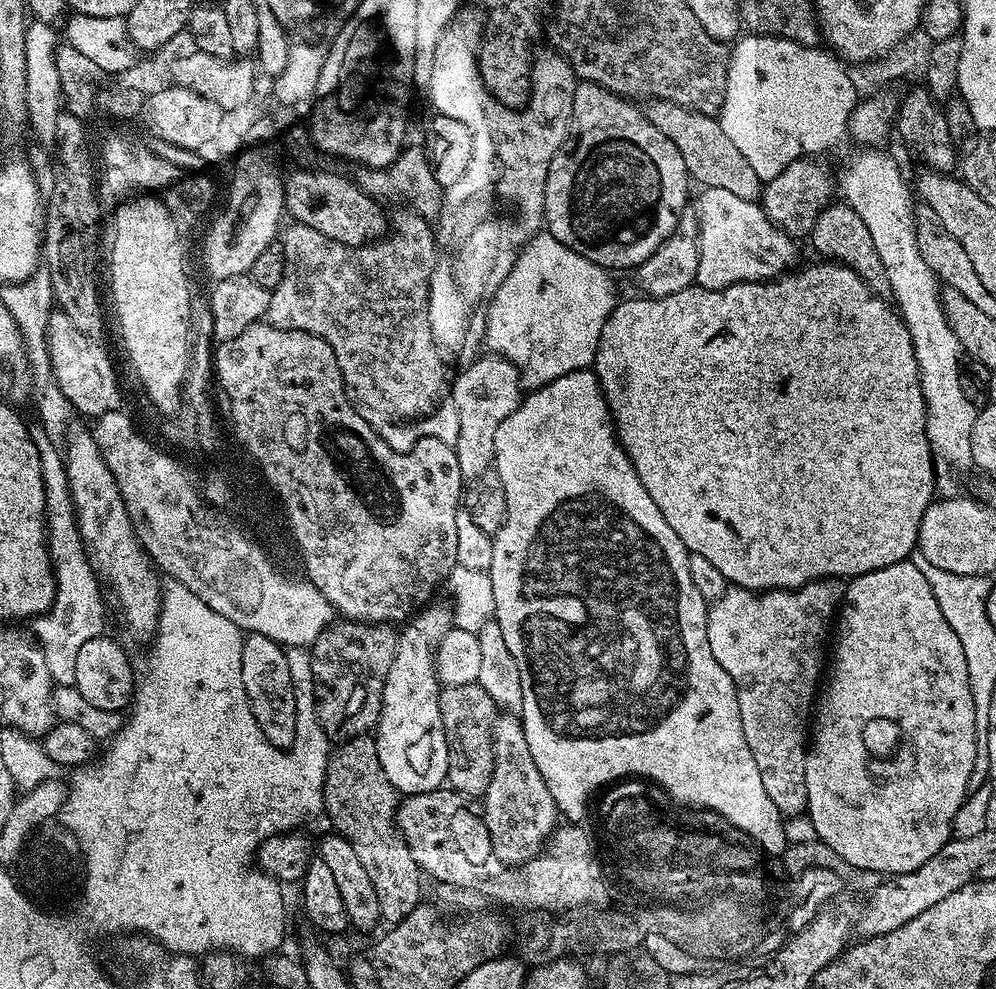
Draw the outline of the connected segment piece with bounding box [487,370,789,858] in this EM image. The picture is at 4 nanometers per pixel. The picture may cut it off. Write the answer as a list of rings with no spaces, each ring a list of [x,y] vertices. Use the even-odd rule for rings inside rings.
[[[595,371],[562,374],[562,378],[554,378],[554,382],[529,391],[521,399],[518,410],[514,410],[514,414],[498,426],[494,450],[494,471],[500,475],[502,490],[506,490],[506,522],[496,531],[494,562],[487,571],[496,607],[494,620],[501,628],[506,647],[520,671],[522,704],[518,717],[524,725],[530,754],[534,754],[534,766],[538,766],[538,774],[542,774],[546,790],[550,790],[550,798],[554,798],[557,813],[563,819],[565,816],[568,822],[583,821],[580,819],[584,816],[584,807],[595,788],[603,789],[621,778],[647,778],[655,785],[660,782],[665,784],[674,798],[696,800],[697,806],[720,808],[723,816],[730,817],[730,822],[752,832],[754,844],[761,853],[783,857],[789,845],[784,829],[785,817],[780,815],[778,806],[770,802],[770,794],[766,794],[766,786],[762,786],[762,774],[758,774],[758,762],[754,762],[754,754],[750,754],[750,746],[746,746],[734,682],[730,674],[718,666],[718,658],[714,658],[710,650],[709,601],[698,594],[690,579],[688,547],[682,538],[678,538],[678,534],[674,534],[674,530],[670,530],[670,522],[666,522],[662,510],[654,506],[654,498],[646,494],[642,478],[638,478],[630,458],[624,453],[624,447],[614,431],[605,389],[601,388]]]

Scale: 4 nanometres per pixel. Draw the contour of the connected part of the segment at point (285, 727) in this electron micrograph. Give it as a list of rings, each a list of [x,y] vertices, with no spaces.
[[[257,632],[245,635],[242,646],[242,686],[262,734],[275,748],[290,749],[294,742],[295,708],[287,651]]]

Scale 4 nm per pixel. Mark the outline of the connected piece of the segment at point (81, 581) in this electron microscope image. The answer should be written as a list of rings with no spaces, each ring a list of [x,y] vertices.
[[[39,422],[29,423],[28,433],[34,442],[34,446],[38,446],[38,458],[42,462],[42,470],[44,471],[44,488],[48,491],[46,539],[48,551],[52,554],[52,571],[56,574],[56,597],[48,613],[35,617],[36,632],[34,631],[34,636],[40,649],[44,651],[46,666],[50,666],[53,685],[75,685],[74,662],[78,658],[79,648],[86,642],[90,642],[90,638],[105,635],[106,632],[106,628],[104,628],[104,598],[100,594],[102,586],[98,581],[96,572],[92,569],[92,564],[88,561],[88,555],[84,551],[84,543],[81,541],[80,532],[77,530],[76,513],[72,509],[72,495],[68,493],[68,475],[64,470],[64,457],[61,449],[58,447],[57,441],[52,440],[46,434],[46,430]]]

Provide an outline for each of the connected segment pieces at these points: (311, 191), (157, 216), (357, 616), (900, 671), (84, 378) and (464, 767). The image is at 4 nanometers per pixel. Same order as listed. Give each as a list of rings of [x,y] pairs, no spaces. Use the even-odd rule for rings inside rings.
[[[297,170],[283,177],[284,181],[284,206],[287,215],[292,215],[291,219],[298,224],[305,224],[318,234],[326,234],[334,242],[342,242],[351,248],[357,248],[360,244],[375,242],[385,235],[389,229],[389,221],[386,212],[379,208],[377,201],[369,196],[359,183],[347,180],[344,176],[339,176],[336,172],[316,172],[317,170]]]
[[[136,194],[116,212],[112,220],[112,261],[108,264],[108,276],[112,279],[112,304],[116,307],[116,320],[120,323],[120,336],[128,351],[128,360],[148,395],[148,400],[162,414],[174,414],[179,410],[181,393],[176,388],[182,375],[180,363],[184,361],[184,327],[186,327],[186,289],[184,272],[178,270],[178,258],[186,253],[180,241],[182,229],[163,199],[152,194]]]
[[[261,322],[259,324],[252,324],[246,330],[242,330],[242,334],[238,334],[238,338],[230,338],[229,340],[217,343],[214,348],[214,380],[218,385],[220,383],[220,388],[224,391],[224,400],[228,403],[228,416],[232,419],[232,432],[236,435],[236,440],[238,443],[244,447],[244,452],[248,455],[248,460],[252,464],[259,461],[261,467],[258,472],[259,475],[264,475],[263,483],[269,488],[273,488],[277,491],[279,496],[279,503],[284,506],[285,510],[293,516],[293,520],[287,521],[286,528],[292,531],[292,540],[296,543],[296,548],[300,551],[300,560],[304,563],[303,575],[307,580],[313,584],[321,594],[332,603],[333,609],[337,613],[340,613],[343,617],[350,620],[355,620],[362,624],[387,624],[391,625],[392,620],[400,620],[399,622],[404,622],[409,619],[413,614],[420,611],[421,608],[425,607],[429,603],[428,600],[436,592],[436,587],[443,585],[450,576],[453,568],[457,566],[456,563],[456,551],[458,550],[458,533],[456,530],[456,514],[458,509],[461,507],[460,504],[460,491],[466,487],[466,481],[462,470],[458,466],[458,454],[456,453],[455,447],[453,445],[442,442],[438,438],[422,438],[421,440],[413,446],[410,452],[396,452],[386,441],[379,435],[373,428],[368,425],[366,418],[362,418],[358,414],[358,410],[354,407],[351,400],[348,399],[348,389],[344,387],[344,376],[340,372],[340,367],[338,366],[338,358],[334,358],[334,350],[330,350],[330,346],[322,338],[318,338],[314,334],[309,332],[303,332],[302,330],[286,330],[285,328],[275,328],[274,325]]]
[[[911,559],[898,562],[894,566],[882,566],[882,570],[870,570],[861,576],[853,576],[847,581],[847,584],[843,589],[842,603],[834,620],[836,645],[833,648],[831,645],[830,648],[830,663],[826,668],[826,679],[816,697],[814,719],[810,724],[810,743],[806,748],[806,770],[804,771],[806,774],[806,798],[808,799],[806,815],[814,824],[814,829],[817,830],[816,839],[822,841],[826,846],[830,846],[830,850],[834,850],[834,854],[838,854],[838,858],[846,858],[846,862],[850,862],[850,866],[858,866],[862,870],[874,870],[881,874],[887,874],[889,877],[901,876],[907,872],[918,870],[923,864],[930,862],[930,858],[938,855],[942,846],[946,846],[949,840],[953,839],[954,814],[958,814],[958,806],[962,806],[962,802],[968,797],[967,786],[975,756],[974,698],[970,695],[970,674],[966,670],[966,654],[962,650],[962,642],[958,642],[958,634],[954,634],[954,630],[950,630],[950,622],[946,622],[946,618],[942,618],[942,610],[938,607],[938,598],[934,598],[934,590],[930,590],[930,582],[926,582],[926,574],[922,574],[922,570],[918,570],[918,566],[914,566]]]
[[[53,310],[48,318],[48,350],[50,352],[50,366],[54,370],[54,378],[66,394],[69,403],[77,413],[80,412],[89,418],[95,418],[115,412],[121,407],[120,384],[116,381],[116,368],[108,357],[108,352],[103,348],[100,340],[90,340],[66,314],[59,310]]]
[[[478,683],[441,687],[440,709],[442,726],[448,743],[447,787],[465,798],[483,797],[484,791],[490,786],[490,778],[494,770],[492,727],[498,715],[494,698],[486,694]]]

